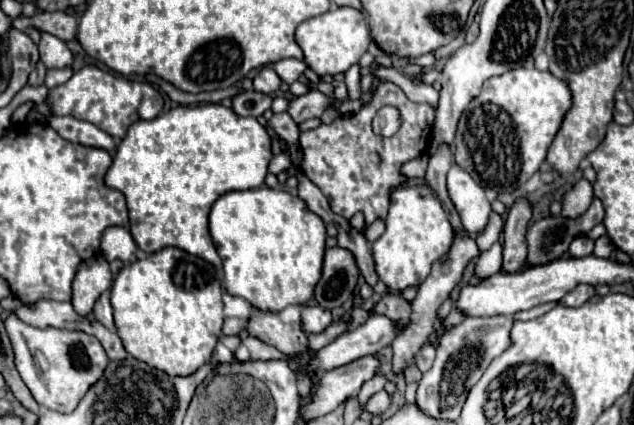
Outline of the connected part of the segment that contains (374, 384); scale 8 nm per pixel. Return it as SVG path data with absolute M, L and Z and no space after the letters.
M379 372L377 376L373 376L369 382L365 382L363 384L363 388L359 390L359 394L357 394L357 398L359 398L359 408L363 408L365 404L367 404L367 398L371 398L373 394L377 394L379 390L383 390L383 386L385 386L385 376Z

